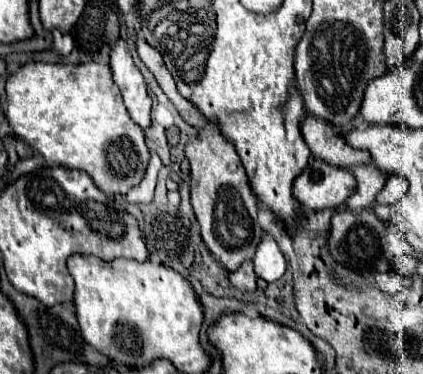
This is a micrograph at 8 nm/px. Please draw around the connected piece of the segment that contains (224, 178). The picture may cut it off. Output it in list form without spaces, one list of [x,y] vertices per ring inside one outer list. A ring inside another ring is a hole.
[[[135,36],[135,48],[141,58],[141,62],[149,68],[149,72],[155,76],[167,98],[179,108],[179,112],[189,112],[191,124],[201,128],[201,136],[195,142],[189,142],[185,148],[185,156],[191,164],[191,206],[197,216],[199,228],[201,228],[201,238],[209,252],[219,258],[223,268],[227,272],[239,270],[243,262],[251,262],[259,244],[261,244],[261,226],[257,222],[257,198],[249,188],[249,180],[245,176],[245,170],[239,162],[239,156],[235,154],[233,146],[221,136],[219,128],[215,122],[205,120],[201,112],[185,100],[177,88],[175,82],[169,74],[169,70],[163,64],[161,54],[151,48],[143,38]]]

